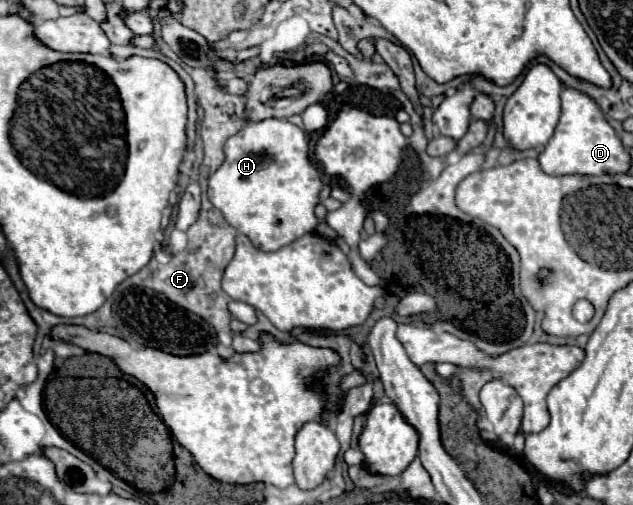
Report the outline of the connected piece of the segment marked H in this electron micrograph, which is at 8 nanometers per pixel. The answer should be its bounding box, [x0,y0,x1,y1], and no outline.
[208,118,322,252]

